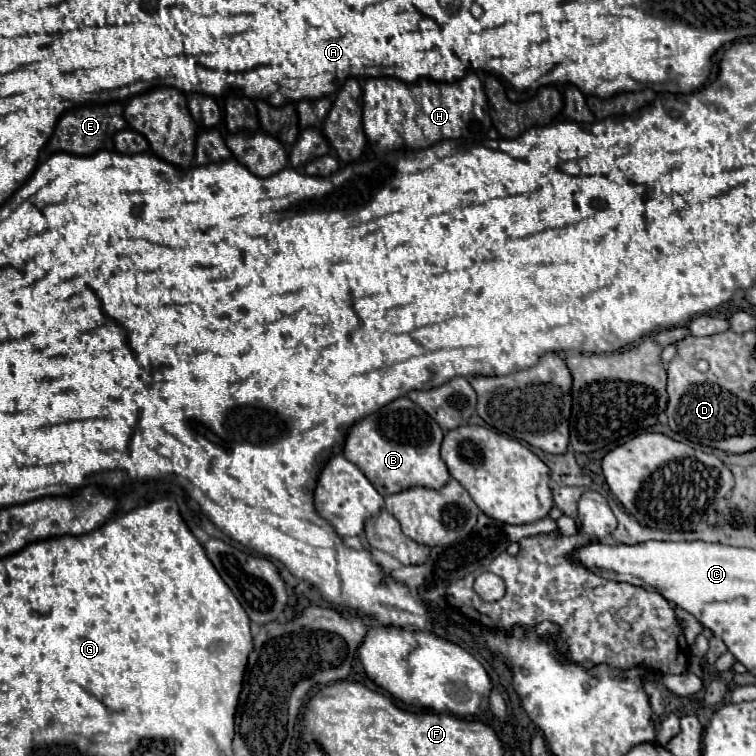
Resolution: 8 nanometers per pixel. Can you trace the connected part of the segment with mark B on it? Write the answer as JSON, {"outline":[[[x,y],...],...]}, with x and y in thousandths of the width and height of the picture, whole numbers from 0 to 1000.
{"outline":[[[533,524],[472,558],[459,577],[454,603],[478,619],[504,656],[525,653],[549,643],[578,648],[597,632],[581,603],[583,582],[586,571],[581,561],[562,542]]]}

